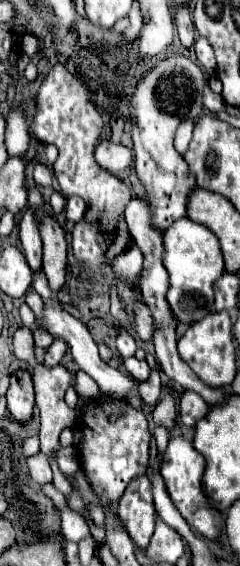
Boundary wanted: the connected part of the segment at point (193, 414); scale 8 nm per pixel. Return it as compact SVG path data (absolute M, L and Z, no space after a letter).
M184 391L180 395L180 419L184 425L194 427L208 413L208 403L200 399L194 391Z

